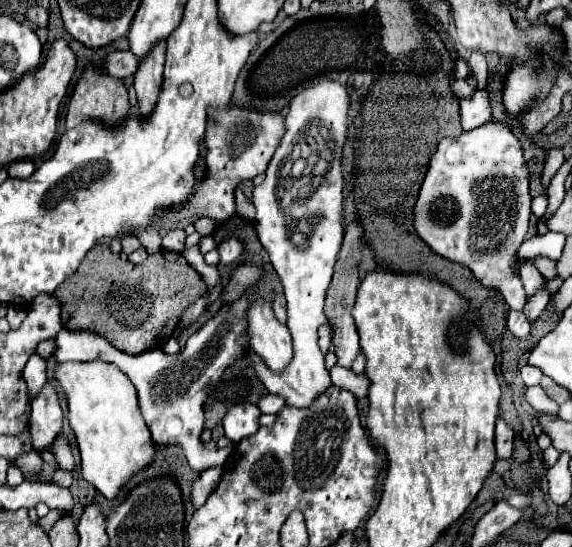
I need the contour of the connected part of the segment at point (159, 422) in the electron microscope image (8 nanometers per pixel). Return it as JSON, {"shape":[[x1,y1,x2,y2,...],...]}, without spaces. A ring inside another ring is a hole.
{"shape":[[239,298,237,302,229,304,227,310,223,308,217,312,201,330,189,336,187,344,179,354,165,354,163,350,149,350,145,354,129,356,121,350,117,350,113,344,109,344,105,338,93,332,69,332,63,328,57,334,57,350,55,360,57,362,91,362,97,358,103,358,103,362,115,364,119,370,127,374,131,384,137,388,137,398,141,406,141,414,151,430,153,442,157,446,167,444,179,444,185,450,185,456,189,460,189,466,195,472,201,472,209,466,222,466,232,454,234,447,223,449,207,449,199,442,199,434,203,428,203,402,211,390,209,384,217,382,221,374,247,350,249,340,245,338,245,312,249,308,249,302,245,298]]}

